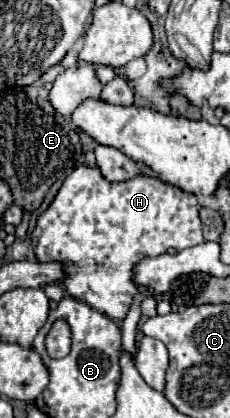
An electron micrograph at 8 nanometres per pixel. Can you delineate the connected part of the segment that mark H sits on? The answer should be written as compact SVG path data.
M80 165L66 177L52 205L40 215L36 229L32 233L32 247L38 261L68 261L72 265L72 275L64 279L66 291L92 305L96 311L122 321L126 317L132 297L136 295L136 285L130 281L130 269L142 257L152 257L166 253L170 247L184 251L204 241L202 225L198 217L196 195L172 187L160 179L140 175L124 183L108 183L98 169Z

